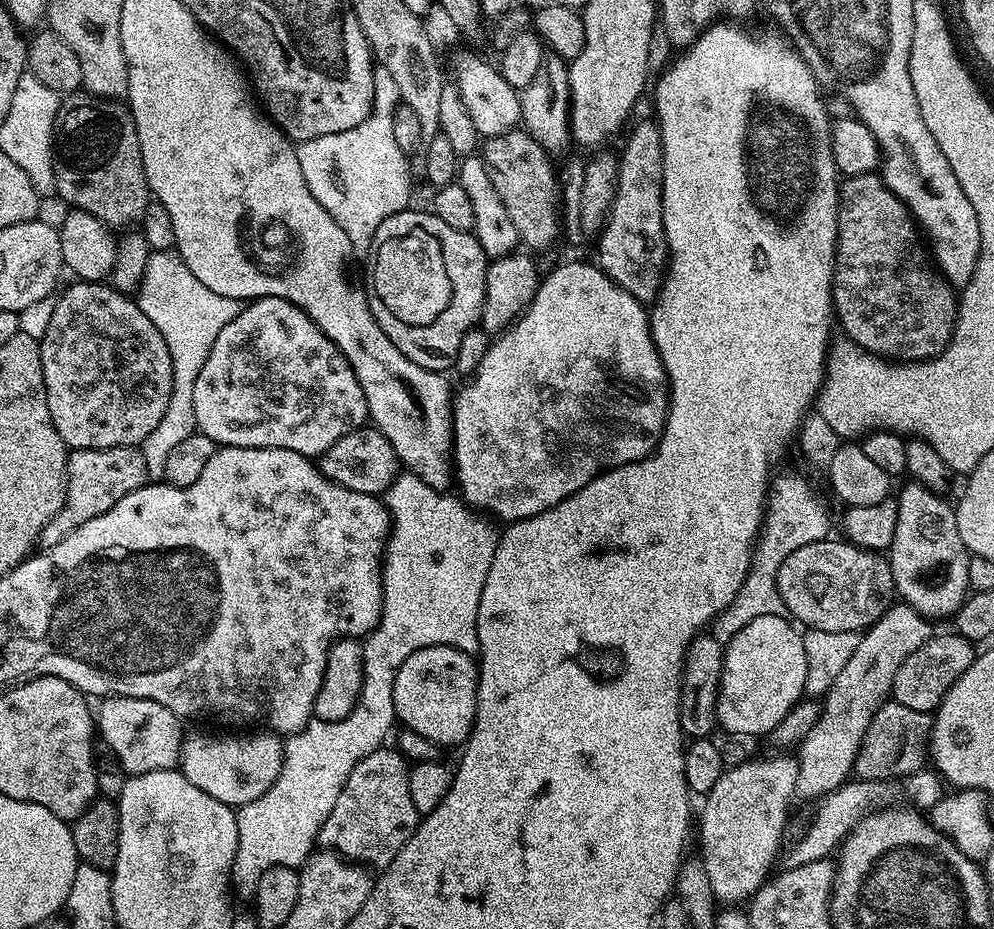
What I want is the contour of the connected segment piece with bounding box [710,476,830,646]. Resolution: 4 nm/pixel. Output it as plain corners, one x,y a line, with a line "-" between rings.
780,476
771,481
766,501
766,527
761,531
753,553
752,567
748,569
746,578
730,606
722,610
710,625
710,634
718,643
728,645
754,618
762,618
762,614
785,615
784,599
778,590
774,569
782,567
787,553
798,546
810,546
810,542
829,539
828,508
824,500
812,489
812,484
804,476

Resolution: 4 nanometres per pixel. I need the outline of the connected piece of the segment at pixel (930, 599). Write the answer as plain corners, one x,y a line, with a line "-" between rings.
908,482
908,485
901,490
900,496
895,497
898,522
894,526
892,547
886,552
886,559
896,583
896,596
933,621
940,620
943,616
955,617
956,611
964,604
970,592
968,586
970,553
962,542
962,534
958,534
956,509
951,503
948,505
944,499
943,495
930,491
919,482

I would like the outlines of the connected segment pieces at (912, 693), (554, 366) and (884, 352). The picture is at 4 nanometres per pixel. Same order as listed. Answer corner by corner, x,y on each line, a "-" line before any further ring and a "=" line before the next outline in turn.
933,634
926,643
918,646
918,650
914,650
914,654
906,658
906,662
902,662
902,666
898,666
898,674
894,674
892,683
891,699
897,700
902,706
910,706
910,710
935,713
950,686
954,686
954,682
966,674
978,655
977,649
972,649
975,648
973,641
959,634
951,635
=
572,260
569,264
558,265
549,276
547,273
547,275
541,279
540,289
536,291
534,298
528,304
527,308
512,321
509,328
501,332
499,336
495,337
495,339
489,343
482,362
478,365
476,371
472,373
467,383
465,383
469,384
466,385
461,392
457,391
455,393
452,402
452,462
454,465
454,480
457,485
460,483
461,493
459,492
459,495
462,497
465,504
476,510
483,510
485,513
493,512
493,514
488,514
495,517
497,521
499,521
498,519
504,520
503,522
529,520
531,516
537,516
546,510
550,510
558,502
562,502
567,496
573,496
579,488
586,486
596,476
600,475
601,472
607,472
609,468
621,468
624,464
633,464
639,460
644,460
647,456
651,456
655,453
656,446
660,442
660,435
664,432
664,418
668,415
668,401
670,399
668,394
668,378
664,375
664,363
660,361
660,355
652,341
649,313
646,311
643,303
640,303
639,300
632,297
626,290
620,288
615,281
607,276
601,267
597,266
595,263
592,264
583,264
580,260
=
867,172
857,176
849,176
840,186
840,214
836,221
836,268
832,271
832,302
834,316
844,327
843,335
853,340
860,348
873,352
876,356
895,358
900,362
909,360
930,360
943,350
952,341
952,331
956,328
958,315
958,296
953,285
949,284
940,275
935,263
930,259
929,249
918,231
918,225
907,205
900,201
896,195
884,184
883,179
876,172

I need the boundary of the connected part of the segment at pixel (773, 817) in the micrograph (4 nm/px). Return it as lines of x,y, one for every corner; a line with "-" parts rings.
772,755
776,756
764,756
761,760
748,760
745,764
738,765
737,768
729,767
720,775
718,782
714,782
714,786
703,797
704,809
702,809
701,812
699,809
698,812
698,840
700,836
700,853
698,853
698,856
706,870
706,878
710,878
710,890
714,890
717,901
724,906
740,906
751,898
769,879
770,873
773,871
773,869
771,870
772,863
775,862
776,855
780,852
780,839
784,836
784,823
788,820
788,807
791,806
792,800
794,801
794,797
796,796
796,783
798,782
798,770
800,766
795,755

